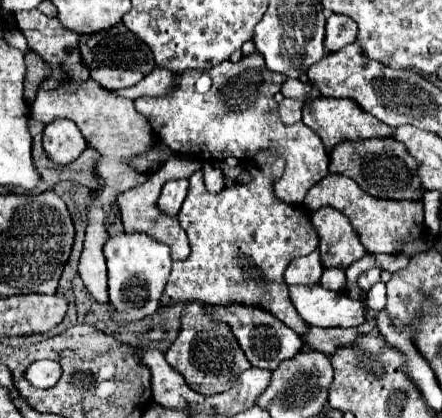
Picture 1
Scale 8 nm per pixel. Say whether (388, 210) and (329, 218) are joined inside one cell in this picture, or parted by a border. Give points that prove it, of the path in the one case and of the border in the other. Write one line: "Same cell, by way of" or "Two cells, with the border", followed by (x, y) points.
Two cells, with the border (307, 210), (319, 210), (324, 206), (338, 209), (349, 218), (355, 231), (359, 234), (361, 242)

